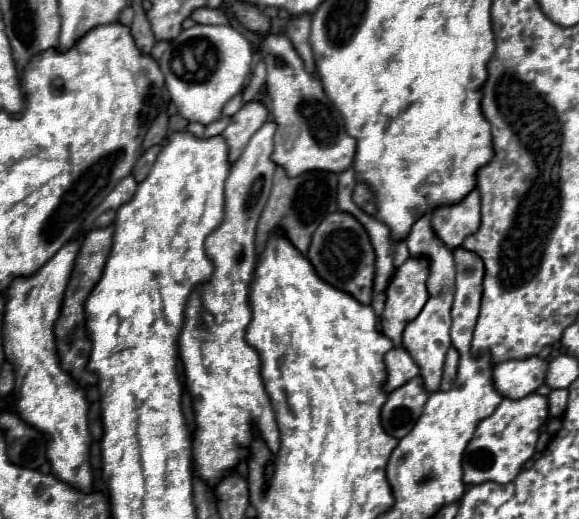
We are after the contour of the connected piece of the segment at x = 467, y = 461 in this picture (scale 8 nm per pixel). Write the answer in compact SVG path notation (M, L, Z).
M531 393L519 401L503 399L495 413L477 425L473 439L463 455L463 481L477 485L485 481L509 483L521 471L523 463L535 453L539 429L547 419L547 397Z

